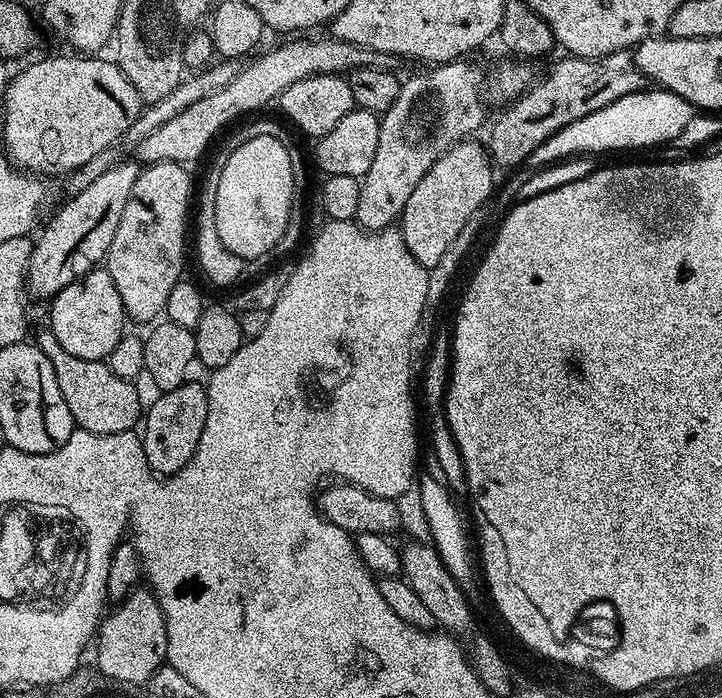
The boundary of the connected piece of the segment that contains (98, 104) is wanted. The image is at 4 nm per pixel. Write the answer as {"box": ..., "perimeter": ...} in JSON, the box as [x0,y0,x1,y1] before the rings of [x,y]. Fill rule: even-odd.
{"box":[2,54,142,178],"perimeter":[[[68,54],[72,56],[48,56],[45,60],[36,60],[33,64],[28,64],[20,73],[13,75],[8,81],[8,89],[6,94],[2,97],[2,104],[4,104],[4,148],[9,161],[15,167],[29,173],[39,174],[41,177],[49,178],[48,176],[56,176],[59,172],[63,174],[75,173],[78,168],[88,162],[90,158],[94,158],[98,154],[102,154],[108,148],[113,147],[117,142],[129,135],[132,130],[132,123],[134,123],[142,111],[142,101],[138,90],[134,90],[134,86],[130,82],[130,78],[126,78],[126,74],[122,74],[120,65],[108,60],[96,60],[95,55],[92,54]]]}

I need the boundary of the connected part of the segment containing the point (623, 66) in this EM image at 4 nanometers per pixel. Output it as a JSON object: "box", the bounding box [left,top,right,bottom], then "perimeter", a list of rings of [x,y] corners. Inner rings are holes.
{"box":[486,50,650,170],"perimeter":[[[628,50],[598,58],[565,55],[563,59],[509,103],[505,107],[508,109],[493,122],[492,129],[490,124],[486,147],[493,165],[500,167],[501,164],[509,170],[523,165],[546,138],[558,134],[558,130],[570,126],[570,122],[578,122],[578,118],[586,118],[586,114],[594,114],[594,110],[626,98],[626,94],[645,91],[650,84],[648,77],[638,70],[635,55]]]}

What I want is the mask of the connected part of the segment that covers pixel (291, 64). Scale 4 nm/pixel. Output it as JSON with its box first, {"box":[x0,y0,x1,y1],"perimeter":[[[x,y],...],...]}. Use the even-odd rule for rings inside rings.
{"box":[138,38,378,165],"perimeter":[[[304,38],[289,39],[292,40],[289,44],[280,44],[265,56],[258,57],[253,64],[241,67],[234,82],[222,86],[222,90],[202,98],[200,102],[194,102],[192,106],[182,110],[176,118],[170,118],[170,122],[158,126],[158,130],[142,138],[138,144],[141,156],[139,159],[145,165],[157,164],[163,160],[177,162],[196,160],[204,151],[205,153],[209,151],[210,145],[221,135],[220,128],[227,129],[229,127],[227,124],[231,120],[236,120],[247,112],[256,112],[259,108],[264,108],[271,100],[272,103],[279,101],[283,92],[294,86],[294,82],[300,82],[302,78],[311,76],[335,77],[337,74],[347,74],[353,68],[375,65],[378,60],[377,53],[354,46],[350,42],[342,42],[335,38],[300,39]],[[208,143],[210,143],[209,148]]]}

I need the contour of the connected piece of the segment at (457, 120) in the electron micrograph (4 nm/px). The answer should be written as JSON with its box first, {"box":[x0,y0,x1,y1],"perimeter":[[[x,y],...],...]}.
{"box":[355,58,485,232],"perimeter":[[[461,58],[448,64],[437,64],[424,70],[428,72],[420,72],[401,83],[398,98],[394,98],[394,106],[390,106],[380,116],[378,151],[374,154],[374,162],[370,162],[370,170],[366,170],[360,180],[355,223],[361,228],[379,232],[381,228],[395,225],[404,212],[410,194],[414,194],[414,186],[426,178],[426,170],[430,170],[430,166],[434,166],[434,162],[438,162],[438,158],[446,154],[450,146],[459,140],[475,137],[476,131],[485,127],[484,104],[480,101],[480,72],[468,62]]]}

